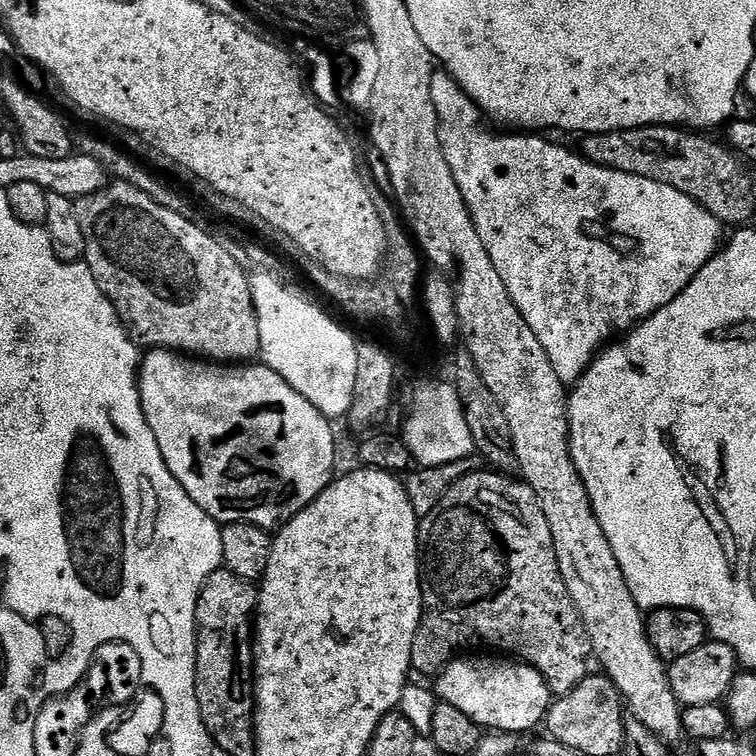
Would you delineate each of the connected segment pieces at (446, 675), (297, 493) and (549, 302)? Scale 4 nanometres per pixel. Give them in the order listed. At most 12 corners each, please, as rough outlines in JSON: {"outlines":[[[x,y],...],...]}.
{"outlines":[[[457,658],[434,692],[481,729],[525,734],[554,697],[529,664]],[[143,353],[144,417],[217,525],[279,530],[333,421],[262,362]],[[491,132],[442,154],[566,386],[722,244],[694,198]]]}

